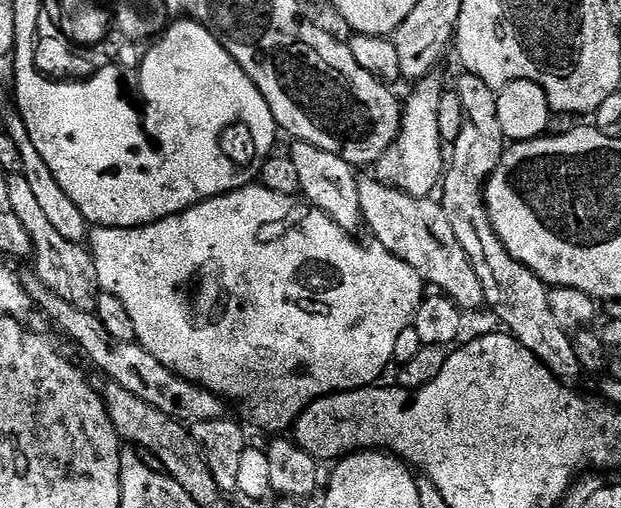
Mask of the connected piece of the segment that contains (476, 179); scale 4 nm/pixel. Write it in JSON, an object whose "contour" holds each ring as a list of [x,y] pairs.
{"contour":[[[461,74],[455,91],[463,102],[463,130],[451,145],[451,159],[445,169],[439,203],[447,214],[447,222],[451,222],[451,227],[455,229],[459,246],[463,246],[467,258],[475,266],[475,274],[479,274],[488,307],[497,308],[498,318],[506,324],[502,325],[520,344],[527,346],[531,354],[538,356],[554,376],[563,382],[573,382],[569,380],[582,375],[583,369],[579,358],[575,358],[573,336],[559,326],[551,310],[549,288],[528,266],[505,249],[489,217],[487,185],[507,147],[503,126],[499,126],[497,92],[487,86],[483,78],[468,74]]]}

